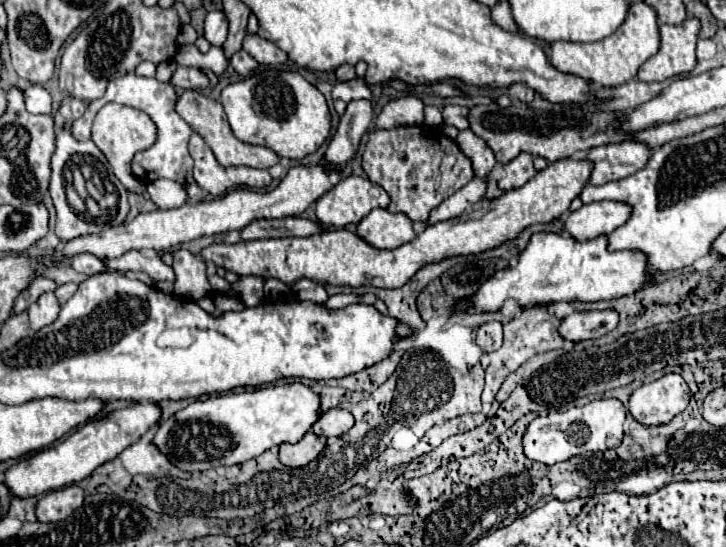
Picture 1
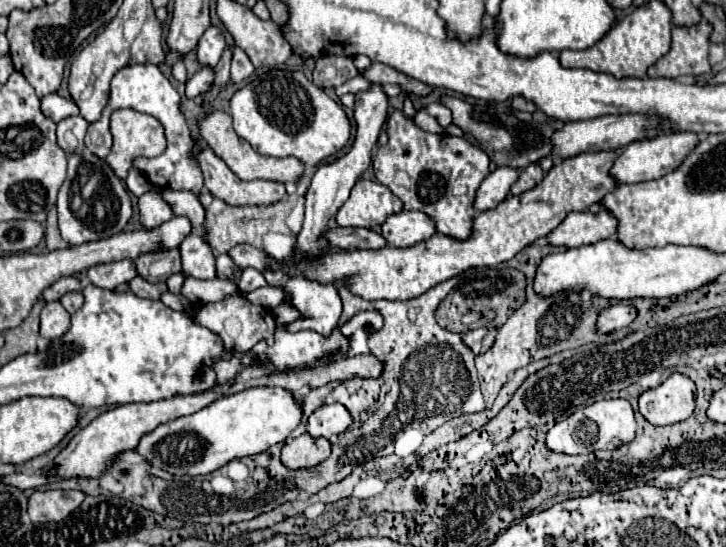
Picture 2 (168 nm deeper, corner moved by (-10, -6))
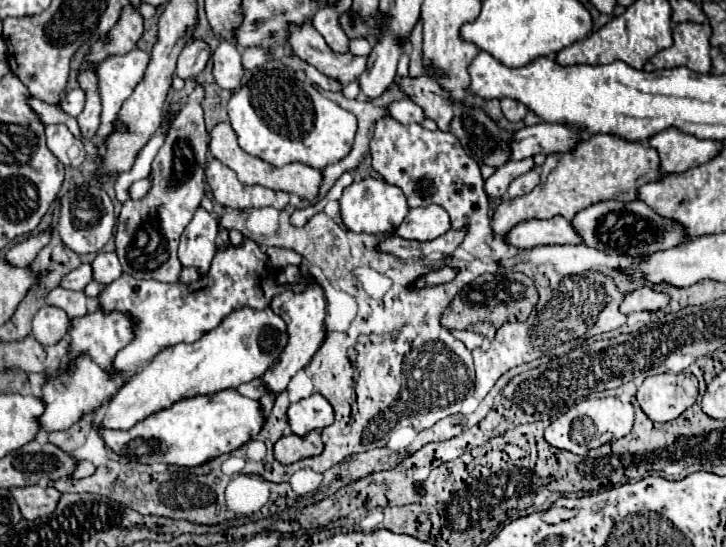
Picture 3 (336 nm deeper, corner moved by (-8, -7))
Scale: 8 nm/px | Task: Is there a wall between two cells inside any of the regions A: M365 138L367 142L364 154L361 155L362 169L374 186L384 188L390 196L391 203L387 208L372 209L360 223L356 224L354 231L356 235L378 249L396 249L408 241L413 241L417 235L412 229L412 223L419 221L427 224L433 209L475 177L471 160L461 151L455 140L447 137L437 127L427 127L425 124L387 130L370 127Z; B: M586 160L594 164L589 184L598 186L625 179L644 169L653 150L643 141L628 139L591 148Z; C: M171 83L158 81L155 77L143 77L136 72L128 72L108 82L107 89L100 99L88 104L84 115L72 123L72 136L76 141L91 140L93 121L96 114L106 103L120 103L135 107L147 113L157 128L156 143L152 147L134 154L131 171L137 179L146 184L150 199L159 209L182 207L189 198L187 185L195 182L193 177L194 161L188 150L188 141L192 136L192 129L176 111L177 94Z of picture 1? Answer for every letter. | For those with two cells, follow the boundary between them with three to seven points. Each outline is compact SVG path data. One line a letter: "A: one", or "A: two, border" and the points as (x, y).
A: two, border (387, 208), (392, 212), (403, 212), (412, 222)
B: one
C: two, border (146, 185), (158, 178), (170, 178), (185, 186)

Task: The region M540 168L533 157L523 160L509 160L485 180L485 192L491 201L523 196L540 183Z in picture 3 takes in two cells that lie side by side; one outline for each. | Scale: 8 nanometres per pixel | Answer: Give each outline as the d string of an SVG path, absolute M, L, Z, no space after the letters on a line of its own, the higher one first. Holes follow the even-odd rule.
M533 157L519 161L509 160L509 162L497 168L490 178L488 177L485 180L486 195L491 201L507 198L507 191L512 180L535 167L537 167L537 164L534 163Z
M539 167L532 168L532 170L525 172L525 174L521 174L521 176L512 180L507 191L507 198L513 199L527 194L540 183L540 177Z

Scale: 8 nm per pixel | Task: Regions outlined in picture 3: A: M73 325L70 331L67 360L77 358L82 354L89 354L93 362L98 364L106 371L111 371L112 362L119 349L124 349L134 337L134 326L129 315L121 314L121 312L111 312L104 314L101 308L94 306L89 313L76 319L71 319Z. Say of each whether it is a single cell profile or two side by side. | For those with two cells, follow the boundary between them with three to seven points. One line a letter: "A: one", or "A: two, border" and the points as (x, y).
A: one

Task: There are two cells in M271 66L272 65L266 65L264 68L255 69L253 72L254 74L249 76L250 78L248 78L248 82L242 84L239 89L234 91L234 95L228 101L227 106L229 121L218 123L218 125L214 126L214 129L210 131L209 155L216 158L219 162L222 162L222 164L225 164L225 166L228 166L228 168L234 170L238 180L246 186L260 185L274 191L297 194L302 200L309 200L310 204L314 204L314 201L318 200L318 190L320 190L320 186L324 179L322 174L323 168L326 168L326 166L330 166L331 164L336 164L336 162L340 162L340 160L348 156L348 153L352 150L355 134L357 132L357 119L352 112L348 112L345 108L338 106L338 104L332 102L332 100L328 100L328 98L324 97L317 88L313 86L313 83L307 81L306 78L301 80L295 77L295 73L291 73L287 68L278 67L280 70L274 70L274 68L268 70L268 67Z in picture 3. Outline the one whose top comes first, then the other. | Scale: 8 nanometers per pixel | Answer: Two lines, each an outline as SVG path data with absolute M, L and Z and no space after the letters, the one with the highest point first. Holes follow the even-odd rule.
M271 66L255 69L248 82L234 91L228 101L229 123L237 134L242 150L278 168L292 162L300 162L320 171L348 156L357 132L356 116L324 97L306 78L301 80L295 77L295 73L291 73L287 68L268 70Z
M229 121L218 123L218 125L214 126L214 129L210 131L209 155L234 170L238 180L246 186L260 185L274 191L297 194L302 200L309 200L310 204L314 204L314 201L318 200L318 190L320 190L324 179L322 171L317 170L317 168L311 168L300 162L292 162L291 164L286 164L286 166L278 168L277 166L268 164L268 162L265 162L265 160L261 158L251 156L251 154L242 150L238 142L237 134L232 129L232 125Z

